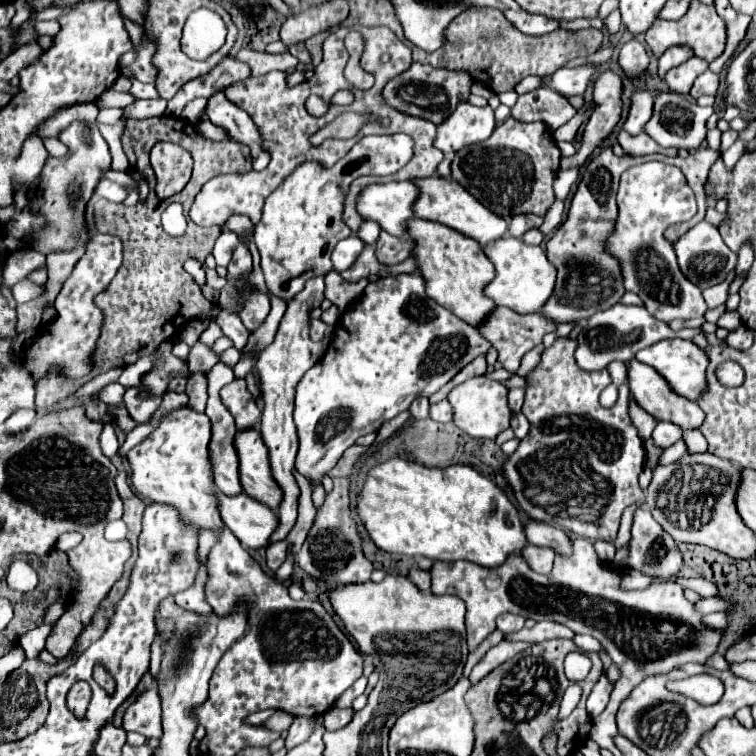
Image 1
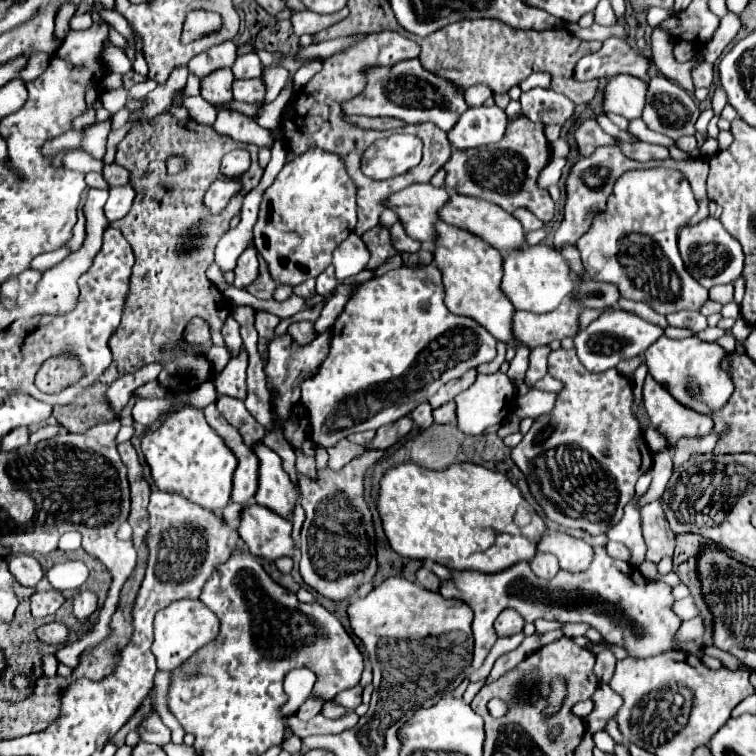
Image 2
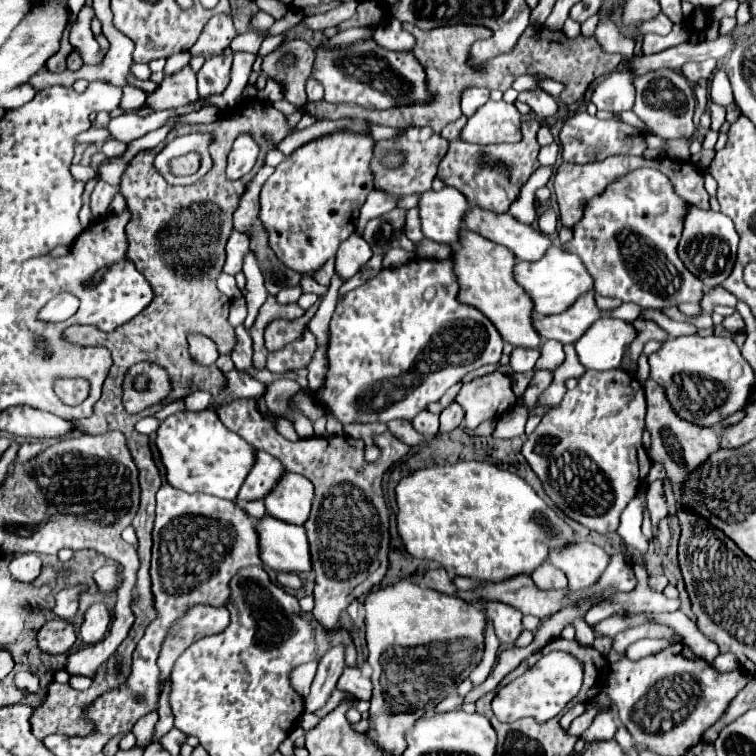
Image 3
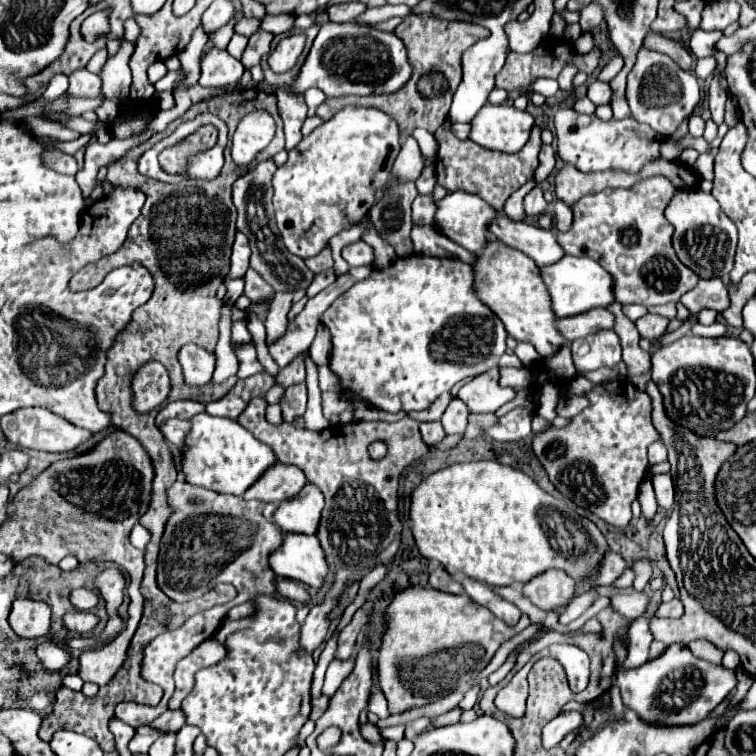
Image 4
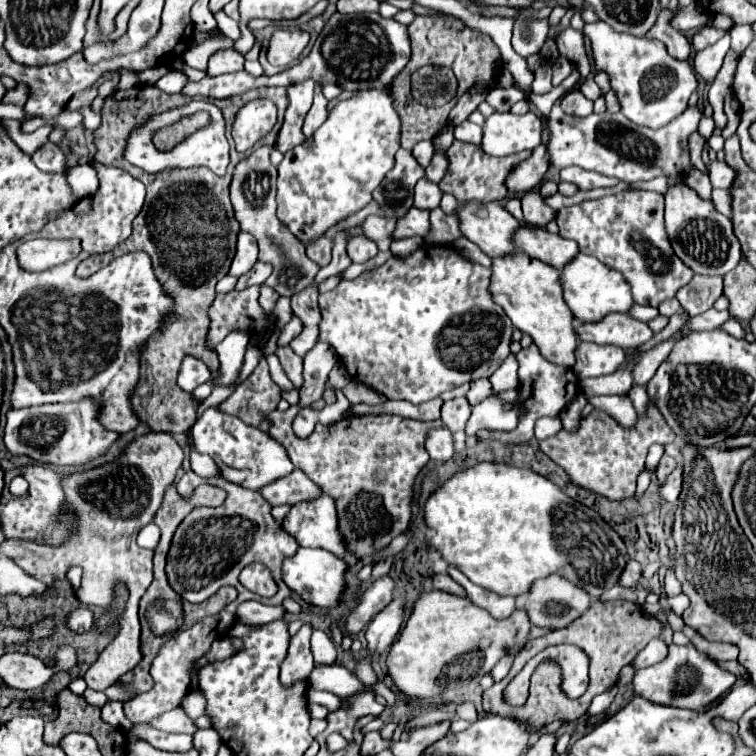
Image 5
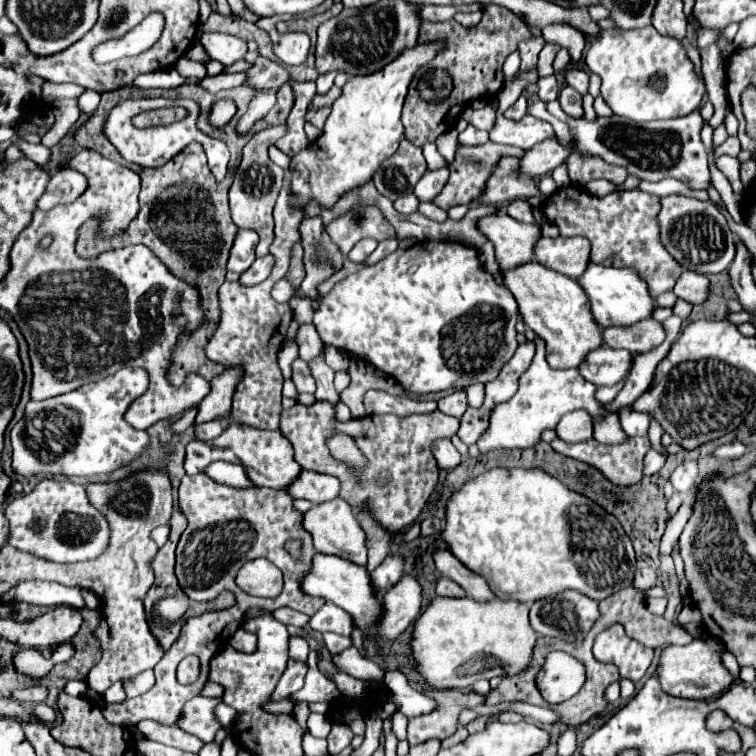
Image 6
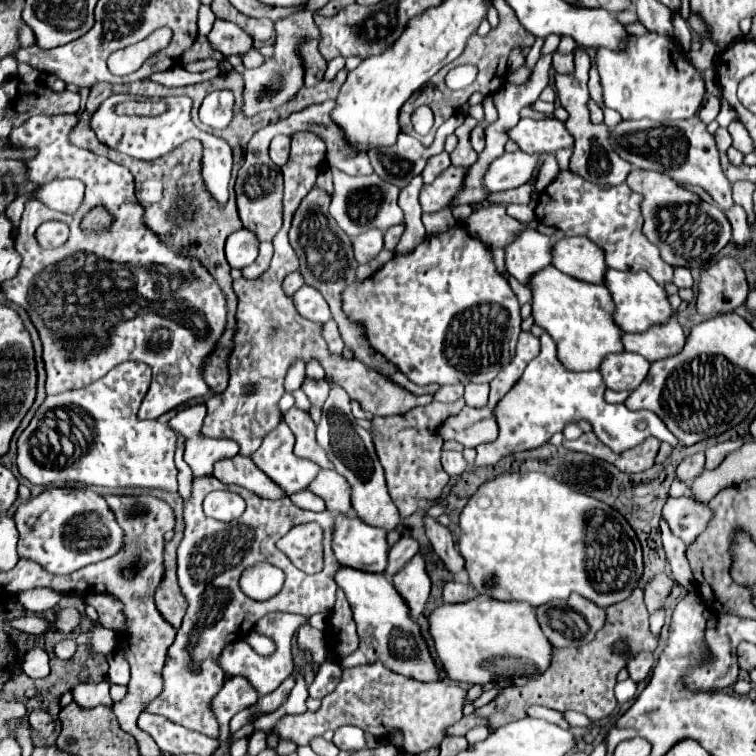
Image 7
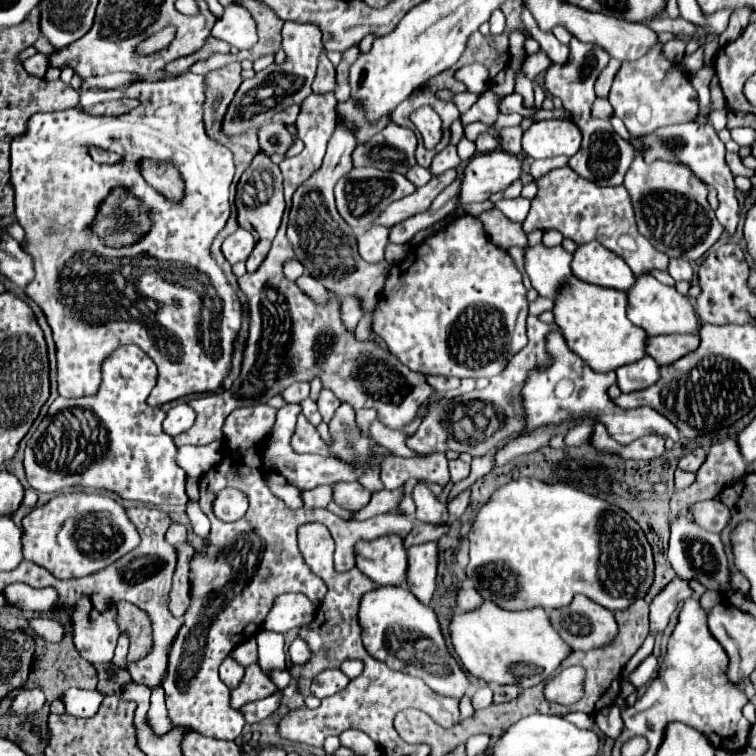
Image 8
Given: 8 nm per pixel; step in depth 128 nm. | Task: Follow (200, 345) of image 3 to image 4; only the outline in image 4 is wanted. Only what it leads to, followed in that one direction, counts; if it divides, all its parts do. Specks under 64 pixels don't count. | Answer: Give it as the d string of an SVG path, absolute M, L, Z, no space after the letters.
M196 344L182 346L180 364L184 370L184 382L188 386L208 384L212 378L212 372L214 372L214 362L216 362L216 356L206 352L204 348L200 348Z

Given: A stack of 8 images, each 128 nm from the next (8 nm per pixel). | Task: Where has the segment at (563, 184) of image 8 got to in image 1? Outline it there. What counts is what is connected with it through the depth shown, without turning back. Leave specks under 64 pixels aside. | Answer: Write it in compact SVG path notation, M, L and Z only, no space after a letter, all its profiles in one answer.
M646 162L622 174L618 188L618 218L614 232L608 236L606 250L620 262L624 288L638 294L648 312L662 322L704 316L708 308L702 298L702 290L688 282L688 278L680 272L672 242L664 238L664 230L668 226L690 220L694 214L694 192L680 168L664 162Z

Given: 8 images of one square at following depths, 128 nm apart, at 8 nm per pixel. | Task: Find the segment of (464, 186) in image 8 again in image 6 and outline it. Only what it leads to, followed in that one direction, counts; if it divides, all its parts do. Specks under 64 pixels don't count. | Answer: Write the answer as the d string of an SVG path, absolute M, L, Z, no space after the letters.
M546 140L524 152L524 162L520 164L520 170L532 178L540 178L546 172L552 172L558 164L562 164L568 154L570 148L564 148L558 140Z

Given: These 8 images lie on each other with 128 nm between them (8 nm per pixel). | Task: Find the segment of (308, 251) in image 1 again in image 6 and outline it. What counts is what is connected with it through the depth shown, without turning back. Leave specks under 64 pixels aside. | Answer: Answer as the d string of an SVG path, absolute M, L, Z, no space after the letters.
M430 42L416 44L404 50L404 54L400 54L392 64L384 66L384 70L348 78L342 96L332 104L322 136L296 154L288 168L292 190L296 192L300 206L310 198L316 198L324 208L330 208L340 194L372 178L374 170L398 150L398 142L404 136L400 112L408 86L416 70L430 62L442 48L444 46L432 46Z

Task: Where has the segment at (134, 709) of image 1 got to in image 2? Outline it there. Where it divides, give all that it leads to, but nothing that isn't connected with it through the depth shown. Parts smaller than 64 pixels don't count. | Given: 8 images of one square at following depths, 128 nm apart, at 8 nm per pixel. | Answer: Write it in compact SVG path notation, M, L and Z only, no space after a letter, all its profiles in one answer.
M148 716L142 724L140 724L140 738L144 742L152 742L158 746L164 746L170 742L170 730L162 724L162 720L158 716Z

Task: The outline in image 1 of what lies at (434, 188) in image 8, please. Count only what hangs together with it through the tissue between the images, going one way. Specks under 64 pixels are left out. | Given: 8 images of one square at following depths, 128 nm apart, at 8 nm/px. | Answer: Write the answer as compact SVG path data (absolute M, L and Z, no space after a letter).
M510 116L488 140L456 152L452 160L452 178L486 208L502 216L522 212L544 216L556 200L552 182L560 170L560 158L560 148L556 146L548 126L542 122L524 124Z

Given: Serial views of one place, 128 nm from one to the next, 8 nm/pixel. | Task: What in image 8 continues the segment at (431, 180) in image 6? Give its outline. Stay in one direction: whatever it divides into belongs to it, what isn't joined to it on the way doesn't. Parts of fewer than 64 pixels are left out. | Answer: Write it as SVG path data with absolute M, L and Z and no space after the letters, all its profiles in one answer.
M446 148L446 150L442 150L440 154L434 156L432 166L430 166L430 172L434 176L438 176L438 174L442 174L442 172L446 172L450 168L458 168L458 166L460 166L460 160L458 160L456 150L454 148Z

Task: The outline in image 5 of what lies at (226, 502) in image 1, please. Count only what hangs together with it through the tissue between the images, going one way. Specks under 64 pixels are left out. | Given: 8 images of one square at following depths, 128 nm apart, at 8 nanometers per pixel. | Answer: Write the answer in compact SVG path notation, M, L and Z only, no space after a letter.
M300 548L296 556L284 560L284 566L282 566L286 586L298 598L318 608L336 608L340 604L340 596L346 588L346 570L348 570L348 564L342 558L320 548Z

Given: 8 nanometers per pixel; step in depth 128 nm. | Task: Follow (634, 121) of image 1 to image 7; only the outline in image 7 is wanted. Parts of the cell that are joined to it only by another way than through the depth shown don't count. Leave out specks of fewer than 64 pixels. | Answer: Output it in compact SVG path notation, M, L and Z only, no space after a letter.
M558 50L552 54L552 68L560 74L570 74L572 68L574 68L574 62L572 62L572 54L560 54Z

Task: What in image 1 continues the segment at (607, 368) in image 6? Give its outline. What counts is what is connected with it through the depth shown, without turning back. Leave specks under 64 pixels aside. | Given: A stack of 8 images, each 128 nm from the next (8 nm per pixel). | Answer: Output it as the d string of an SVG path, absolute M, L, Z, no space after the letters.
M616 304L604 312L596 312L582 332L578 334L578 348L576 348L576 362L582 370L604 370L610 362L622 360L630 362L638 350L648 348L664 338L674 338L676 332L672 332L666 322L656 320L648 314L644 306L624 306Z

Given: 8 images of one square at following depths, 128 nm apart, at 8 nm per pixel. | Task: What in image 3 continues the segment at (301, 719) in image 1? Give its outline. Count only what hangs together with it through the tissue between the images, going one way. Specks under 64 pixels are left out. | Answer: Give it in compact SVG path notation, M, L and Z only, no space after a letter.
M334 646L328 650L328 654L322 656L318 664L316 678L312 682L310 694L306 698L306 712L314 712L324 706L330 692L336 688L336 682L344 670L344 646Z

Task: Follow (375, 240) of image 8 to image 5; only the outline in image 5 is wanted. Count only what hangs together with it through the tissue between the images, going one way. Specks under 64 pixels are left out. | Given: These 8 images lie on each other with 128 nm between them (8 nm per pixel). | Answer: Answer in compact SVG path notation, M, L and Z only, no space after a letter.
M358 236L348 242L348 256L352 262L366 262L366 260L374 258L376 252L378 252L376 242L366 236Z

